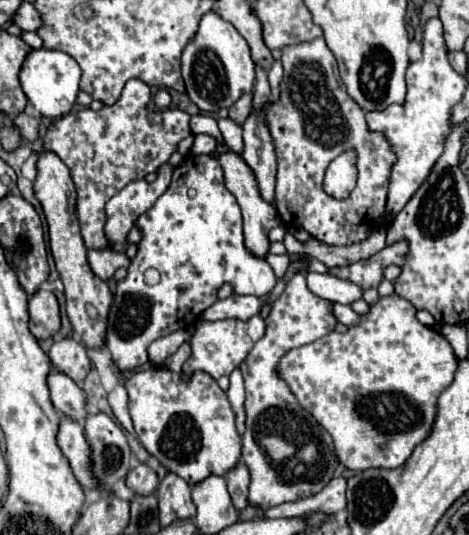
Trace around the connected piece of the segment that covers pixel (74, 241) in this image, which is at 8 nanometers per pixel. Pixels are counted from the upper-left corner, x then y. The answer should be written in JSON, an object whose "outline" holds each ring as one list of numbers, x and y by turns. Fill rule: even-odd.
{"outline":[[42,152,38,158,38,178,34,180,34,194,42,204,42,210,46,214,48,232,50,232,50,252,56,262,56,270,60,274,60,280,64,282,64,294,66,294,66,314,70,318,70,324,74,328,74,334,90,346,90,348,102,348,104,334,106,334,106,318,112,304,112,292,104,280,100,280,86,260,86,246,80,236,78,220,76,220,76,188,70,178,70,172,66,164,52,152],[86,304,92,304,96,308,98,318,92,320,86,312]]}

